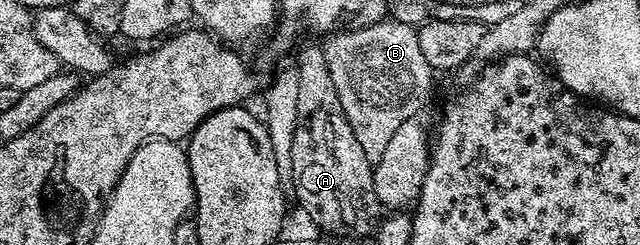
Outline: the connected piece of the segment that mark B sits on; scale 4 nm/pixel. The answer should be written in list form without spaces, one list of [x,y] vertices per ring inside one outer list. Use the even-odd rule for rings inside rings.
[[[394,17],[374,25],[340,29],[329,34],[327,39],[328,43],[323,44],[324,56],[330,65],[334,89],[338,89],[338,101],[342,101],[344,116],[350,121],[350,129],[354,129],[354,137],[358,137],[358,145],[362,145],[366,157],[375,165],[402,121],[417,118],[421,114],[419,111],[427,105],[432,95],[432,66],[418,43],[417,28],[410,23],[400,23]]]

